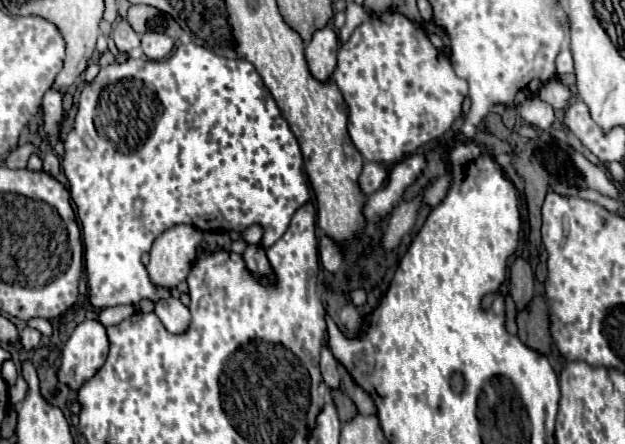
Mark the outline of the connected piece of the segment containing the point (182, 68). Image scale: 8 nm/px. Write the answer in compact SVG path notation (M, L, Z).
M187 43L179 45L175 53L171 53L163 61L147 61L147 59L127 59L125 63L111 63L99 71L99 75L85 85L79 97L79 111L75 115L75 123L71 133L65 137L65 157L63 157L63 173L69 179L69 191L77 205L77 217L83 227L83 245L85 245L85 271L87 271L87 285L89 285L89 299L93 307L105 309L113 305L137 305L141 299L167 299L169 291L157 289L145 265L141 263L141 255L147 253L153 241L175 225L193 225L199 231L243 231L245 227L259 223L263 227L263 249L271 247L289 227L291 215L309 201L309 185L305 189L305 175L303 175L303 155L295 135L289 129L289 123L283 119L275 99L271 97L269 89L263 85L255 67L245 59L227 59L219 57L205 47Z

